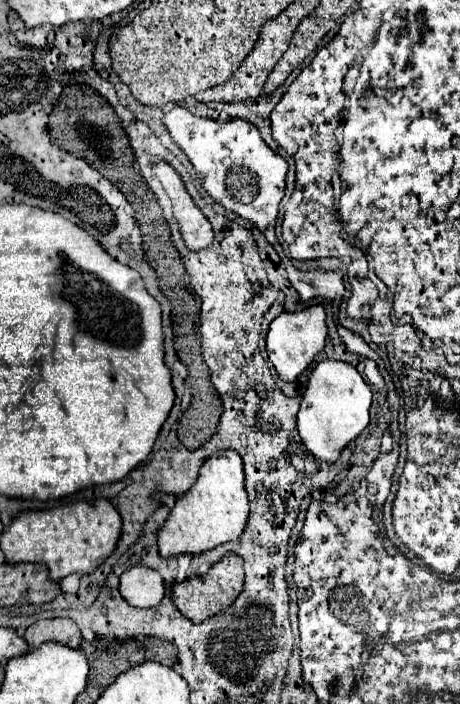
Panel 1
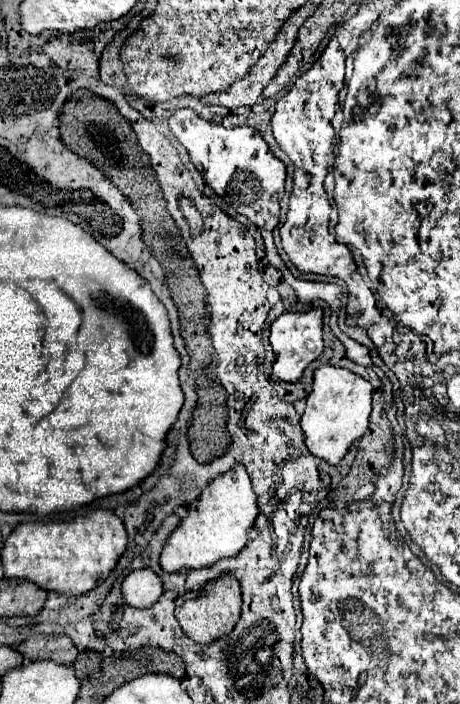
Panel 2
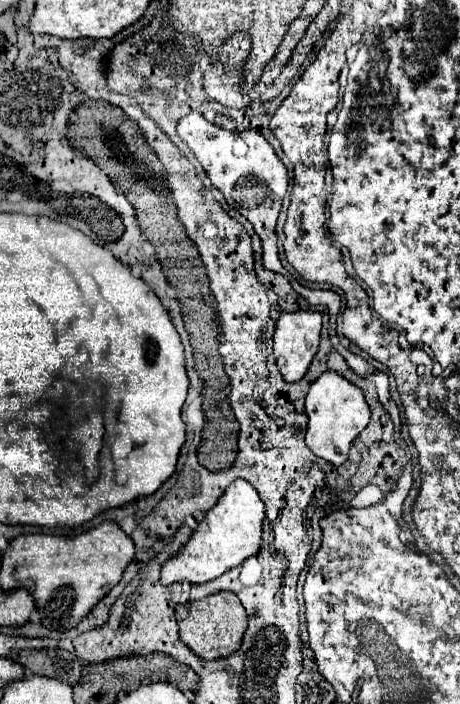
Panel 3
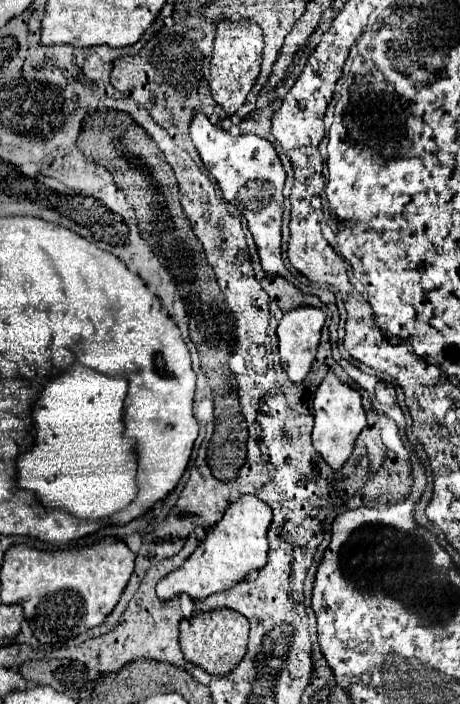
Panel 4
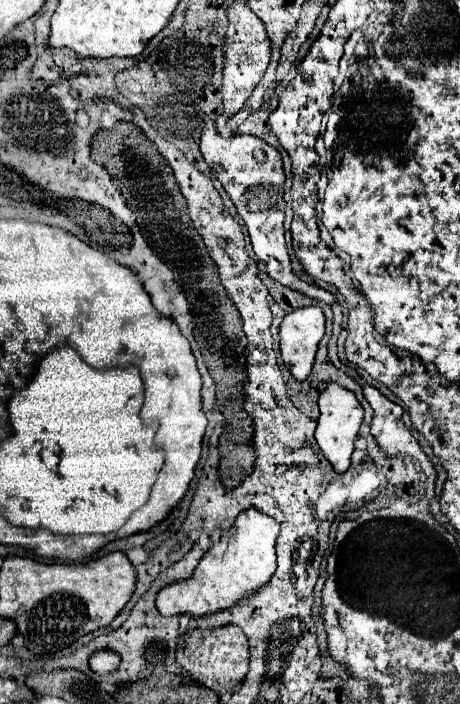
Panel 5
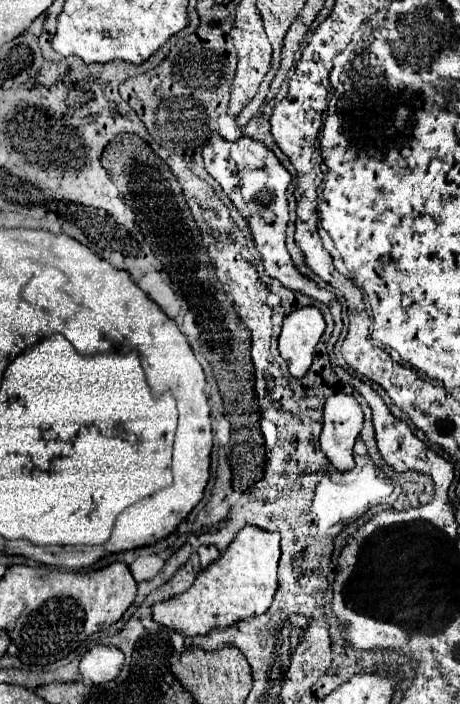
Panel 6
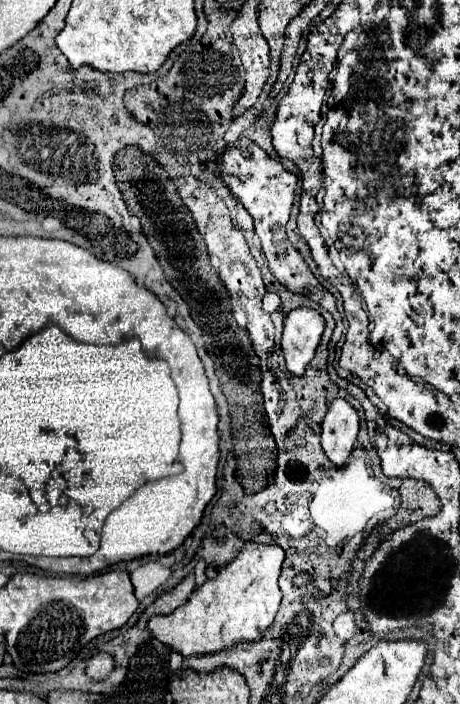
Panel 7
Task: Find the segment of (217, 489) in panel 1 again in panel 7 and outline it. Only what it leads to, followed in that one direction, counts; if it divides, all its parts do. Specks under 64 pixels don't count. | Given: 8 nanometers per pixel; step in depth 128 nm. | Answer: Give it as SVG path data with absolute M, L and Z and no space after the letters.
M248 540L232 562L218 568L214 578L208 578L190 598L168 616L152 616L150 632L170 648L184 656L224 650L238 642L260 640L264 630L272 624L280 604L278 574L284 560L284 550L274 544L256 544Z

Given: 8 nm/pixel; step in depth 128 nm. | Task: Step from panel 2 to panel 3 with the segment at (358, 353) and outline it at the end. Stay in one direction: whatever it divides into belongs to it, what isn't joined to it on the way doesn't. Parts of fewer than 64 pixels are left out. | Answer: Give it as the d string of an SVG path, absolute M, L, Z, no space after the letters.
M332 340L332 344L334 344L334 348L344 356L344 360L348 362L348 366L350 366L358 376L370 376L370 374L374 372L374 368L372 368L362 356L350 352L346 346L342 346L340 340Z

